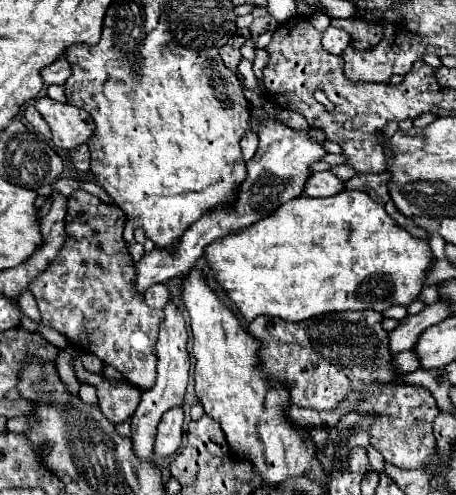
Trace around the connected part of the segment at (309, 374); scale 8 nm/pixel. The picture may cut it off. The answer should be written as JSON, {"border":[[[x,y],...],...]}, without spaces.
{"border":[[[374,310],[324,314],[294,324],[280,318],[258,316],[248,324],[248,332],[262,344],[262,372],[272,382],[280,380],[290,386],[292,404],[314,410],[334,410],[350,392],[366,392],[356,412],[374,414],[370,444],[396,468],[424,468],[436,454],[432,424],[440,410],[430,390],[414,384],[394,384],[398,374],[392,366],[394,356],[382,320],[384,316]]]}

